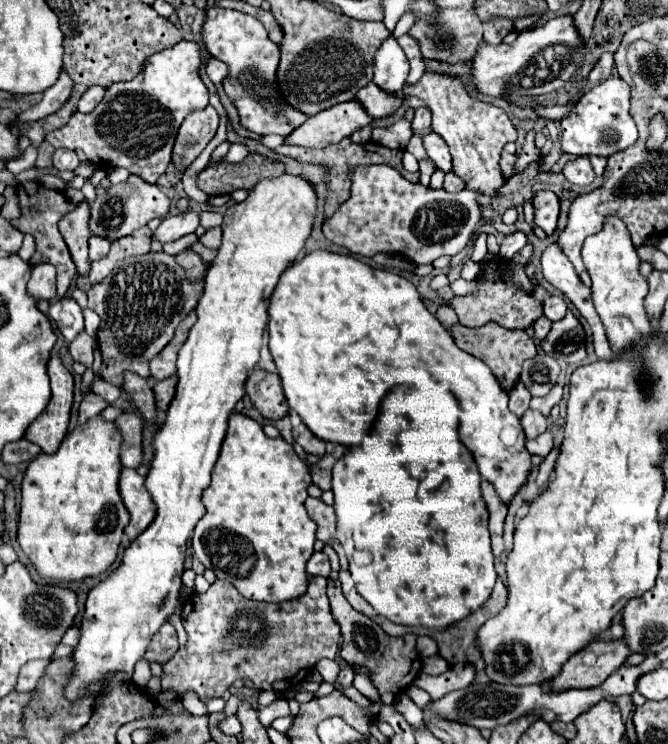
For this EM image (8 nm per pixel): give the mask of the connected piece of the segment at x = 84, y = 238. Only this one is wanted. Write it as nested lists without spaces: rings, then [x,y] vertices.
[[[82,200],[76,210],[68,212],[60,220],[60,232],[62,232],[62,236],[70,248],[72,260],[78,268],[78,276],[88,276],[88,272],[90,272],[88,240],[90,240],[92,232],[88,228],[88,220],[90,220],[90,210],[88,210],[86,200]]]

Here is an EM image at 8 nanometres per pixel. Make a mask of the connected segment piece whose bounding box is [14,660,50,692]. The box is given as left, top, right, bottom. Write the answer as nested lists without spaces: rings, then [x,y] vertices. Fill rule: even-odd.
[[[32,660],[32,662],[24,664],[20,668],[20,674],[18,674],[18,682],[16,682],[14,692],[30,692],[36,686],[38,678],[44,674],[44,668],[46,668],[48,662],[50,660]]]

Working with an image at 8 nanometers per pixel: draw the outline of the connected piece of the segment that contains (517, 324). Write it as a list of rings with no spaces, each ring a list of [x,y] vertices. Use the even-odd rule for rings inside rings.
[[[502,262],[496,264],[492,270],[486,270],[486,276],[480,280],[480,288],[476,294],[454,296],[450,300],[450,306],[456,310],[462,326],[478,328],[490,320],[494,320],[494,322],[502,324],[504,328],[528,328],[532,322],[536,322],[542,316],[542,304],[534,296],[530,296],[518,288],[506,286],[502,282],[500,274],[502,274]]]

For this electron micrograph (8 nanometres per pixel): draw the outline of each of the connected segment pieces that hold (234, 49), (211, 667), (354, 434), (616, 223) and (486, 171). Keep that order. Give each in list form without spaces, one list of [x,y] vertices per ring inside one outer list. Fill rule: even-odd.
[[[212,6],[210,10],[206,10],[202,38],[208,52],[214,58],[222,60],[230,70],[230,76],[224,80],[224,92],[236,104],[240,122],[246,130],[256,134],[288,136],[294,128],[306,122],[308,116],[288,106],[276,90],[276,68],[280,62],[280,50],[268,38],[264,26],[254,16]]]
[[[322,576],[310,578],[304,596],[280,604],[246,600],[232,584],[216,580],[208,592],[184,604],[182,622],[188,632],[188,644],[164,664],[162,690],[174,688],[182,694],[190,688],[202,700],[222,696],[238,678],[250,678],[258,690],[294,690],[320,658],[336,658],[340,642],[340,626],[330,612],[326,578]],[[244,612],[252,612],[260,620],[236,620]]]
[[[314,250],[310,254],[306,254],[302,260],[294,260],[292,264],[288,264],[288,268],[282,272],[272,296],[268,298],[268,316],[270,316],[270,322],[268,322],[268,350],[274,358],[274,364],[276,364],[276,370],[278,370],[278,376],[282,376],[282,388],[284,388],[284,396],[288,400],[288,406],[292,410],[298,412],[298,416],[302,418],[302,422],[322,440],[326,442],[338,442],[338,444],[344,444],[344,446],[352,446],[352,444],[358,444],[360,442],[360,436],[370,432],[374,420],[376,420],[376,414],[378,414],[378,406],[380,406],[380,400],[382,396],[388,392],[390,386],[386,386],[386,380],[384,380],[384,366],[394,362],[394,360],[400,360],[400,358],[406,358],[410,360],[414,366],[422,366],[426,368],[436,380],[440,382],[446,382],[448,388],[454,392],[454,396],[460,400],[460,408],[462,408],[462,420],[460,420],[460,440],[466,444],[466,448],[474,454],[474,460],[478,464],[478,470],[482,474],[482,478],[490,480],[500,498],[504,502],[510,504],[512,496],[518,492],[518,488],[526,482],[528,478],[528,472],[530,472],[530,454],[526,452],[524,448],[524,430],[520,426],[520,420],[508,410],[508,394],[500,388],[498,380],[494,378],[494,374],[490,372],[490,368],[484,366],[484,362],[480,362],[478,358],[472,358],[470,354],[466,354],[464,350],[460,350],[454,342],[454,338],[450,336],[450,332],[436,320],[434,314],[430,314],[426,310],[426,306],[422,304],[422,298],[418,294],[418,290],[414,288],[414,284],[410,280],[406,280],[404,276],[400,274],[392,274],[388,270],[380,270],[380,268],[370,268],[368,264],[352,258],[352,256],[344,256],[344,254],[334,254],[334,252],[326,252],[326,250]]]
[[[608,216],[608,220],[604,220],[604,228],[584,240],[582,260],[592,278],[594,308],[604,322],[612,352],[618,354],[626,346],[636,342],[640,334],[646,334],[650,330],[650,320],[642,306],[644,296],[648,294],[648,282],[638,272],[640,258],[624,222],[616,216]]]
[[[424,72],[416,84],[404,84],[404,94],[422,98],[432,110],[432,130],[438,132],[452,154],[454,172],[466,180],[466,188],[478,190],[486,196],[496,196],[498,188],[504,184],[498,160],[506,142],[516,142],[516,128],[506,112],[498,106],[478,100],[470,94],[462,76]]]

